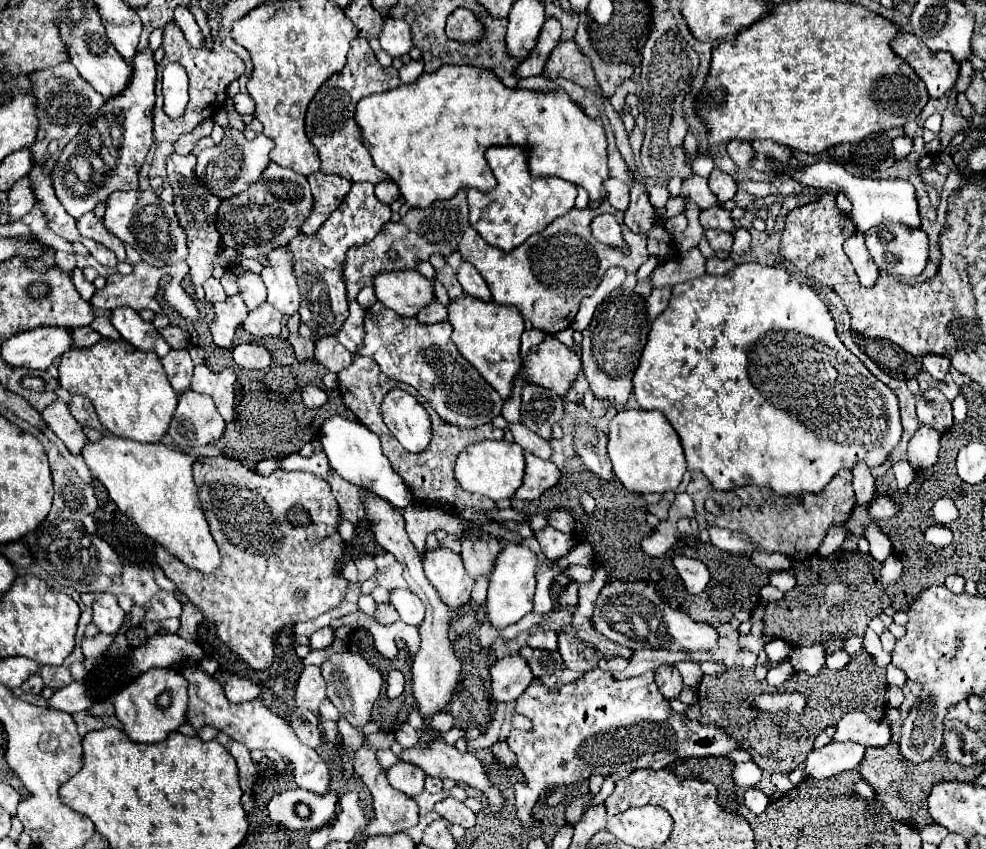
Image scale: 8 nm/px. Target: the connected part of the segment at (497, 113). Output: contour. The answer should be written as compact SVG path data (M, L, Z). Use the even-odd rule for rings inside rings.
M442 65L438 71L434 73L424 73L420 75L414 83L410 85L400 85L392 91L384 91L380 95L372 95L372 97L364 97L358 105L356 105L356 115L354 115L356 123L362 127L362 135L364 135L364 145L370 151L374 163L378 169L382 169L384 173L388 173L394 183L400 187L402 197L406 199L406 203L410 207L428 207L432 205L436 199L450 199L452 195L456 195L458 189L478 189L482 193L492 191L497 185L492 169L488 167L488 161L484 159L486 149L490 147L504 147L504 145L516 145L522 147L524 151L528 151L528 169L532 175L536 177L548 177L548 175L556 175L560 179L566 179L574 185L582 185L590 199L604 199L604 185L602 181L608 179L608 165L606 165L606 135L604 135L604 127L600 119L592 119L588 117L582 107L578 103L574 103L568 93L564 89L556 89L556 91L548 91L548 93L540 93L540 91L528 91L528 89L508 89L496 75L490 73L490 69L480 69L480 67L472 67L472 65Z

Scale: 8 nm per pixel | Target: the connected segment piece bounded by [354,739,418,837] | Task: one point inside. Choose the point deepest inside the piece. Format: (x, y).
(395, 812)

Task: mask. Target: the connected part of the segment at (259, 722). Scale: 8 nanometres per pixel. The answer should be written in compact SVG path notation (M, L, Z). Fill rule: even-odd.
M192 663L182 667L182 673L188 679L188 695L190 695L188 721L196 729L204 727L204 725L214 725L218 731L226 733L228 737L244 743L250 751L254 751L254 749L274 749L292 767L294 781L296 781L296 785L300 789L306 789L306 791L312 791L312 793L320 793L320 795L328 793L328 789L330 789L330 773L328 773L326 763L322 761L322 757L314 749L310 749L304 743L300 743L296 733L292 733L292 727L290 727L288 721L284 721L278 715L274 715L258 699L242 703L242 705L230 703L226 699L226 695L224 695L222 685L214 677L210 677L208 673L204 673L198 667L194 667Z

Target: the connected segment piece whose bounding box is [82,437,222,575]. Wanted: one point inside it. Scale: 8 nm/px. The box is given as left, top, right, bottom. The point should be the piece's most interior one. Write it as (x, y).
(153, 484)

